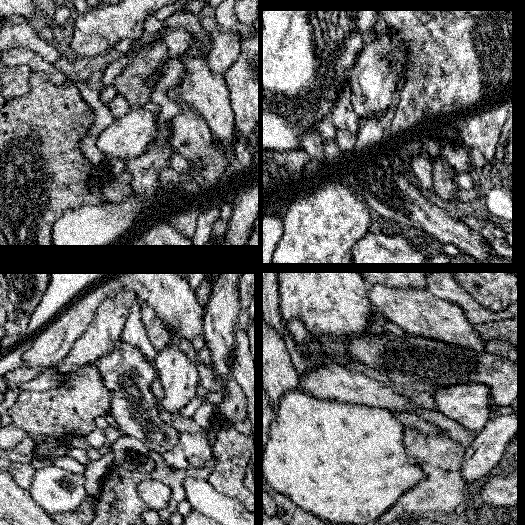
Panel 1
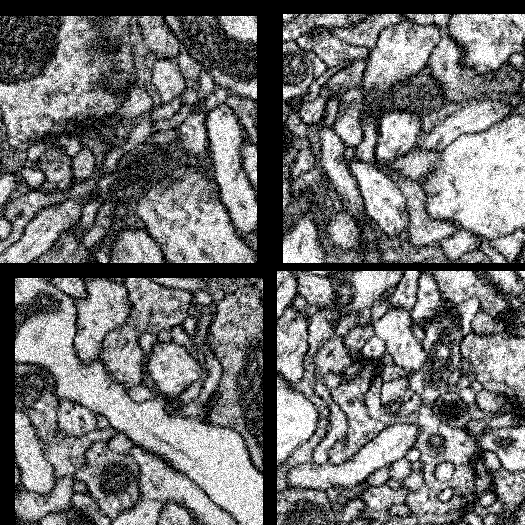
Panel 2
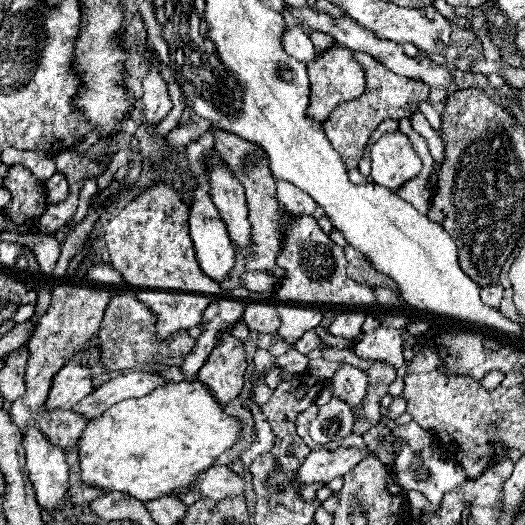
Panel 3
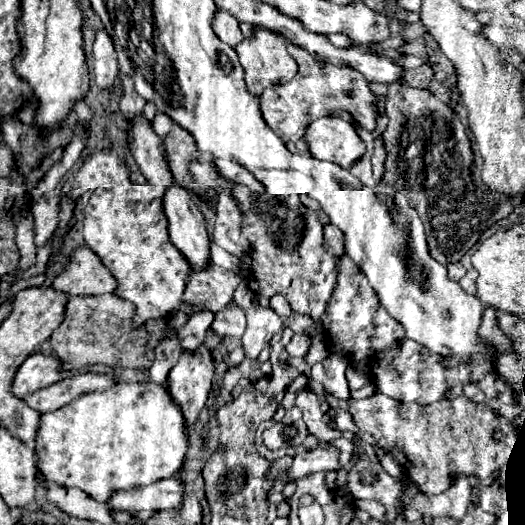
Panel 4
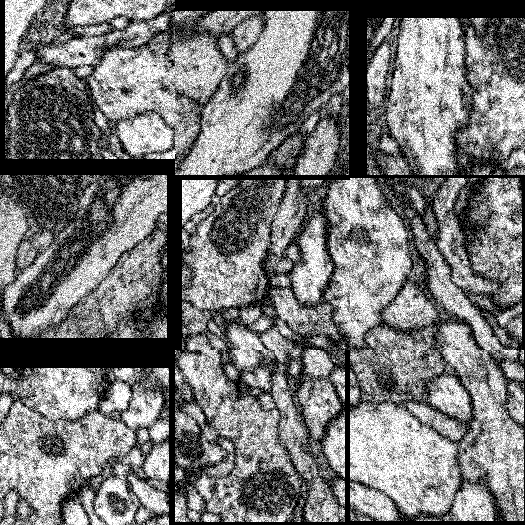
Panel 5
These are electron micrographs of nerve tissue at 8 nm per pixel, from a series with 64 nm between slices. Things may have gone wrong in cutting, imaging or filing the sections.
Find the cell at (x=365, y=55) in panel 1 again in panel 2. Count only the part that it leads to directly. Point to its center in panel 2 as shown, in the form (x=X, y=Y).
(x=158, y=39)

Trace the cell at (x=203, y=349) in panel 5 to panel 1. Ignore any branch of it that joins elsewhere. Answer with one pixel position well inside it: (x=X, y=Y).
(x=158, y=336)

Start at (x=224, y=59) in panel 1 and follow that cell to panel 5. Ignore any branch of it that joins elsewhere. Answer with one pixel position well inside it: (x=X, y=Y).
(x=249, y=30)

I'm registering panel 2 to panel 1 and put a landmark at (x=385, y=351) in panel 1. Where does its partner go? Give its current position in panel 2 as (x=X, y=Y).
(x=445, y=86)

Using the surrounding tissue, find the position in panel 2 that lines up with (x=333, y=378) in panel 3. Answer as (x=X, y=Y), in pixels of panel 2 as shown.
(x=393, y=355)

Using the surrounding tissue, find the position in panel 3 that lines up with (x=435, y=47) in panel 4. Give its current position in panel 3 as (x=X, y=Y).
(x=487, y=53)

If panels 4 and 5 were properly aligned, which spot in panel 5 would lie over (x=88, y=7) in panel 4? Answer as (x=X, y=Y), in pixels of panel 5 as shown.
(x=396, y=28)

